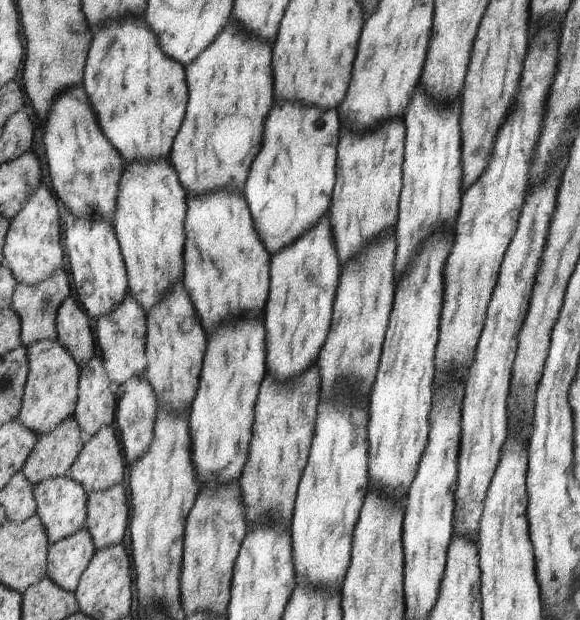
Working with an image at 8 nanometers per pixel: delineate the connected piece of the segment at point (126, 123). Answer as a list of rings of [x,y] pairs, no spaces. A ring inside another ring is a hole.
[[[144,16],[127,17],[101,28],[93,40],[89,66],[85,68],[85,90],[89,90],[89,100],[93,102],[93,110],[97,110],[97,122],[101,122],[101,130],[105,130],[107,138],[113,142],[113,146],[117,146],[117,150],[121,150],[121,156],[129,165],[153,158],[169,158],[173,140],[179,134],[187,112],[187,76],[185,68],[159,48],[155,31],[150,25],[147,26]]]

